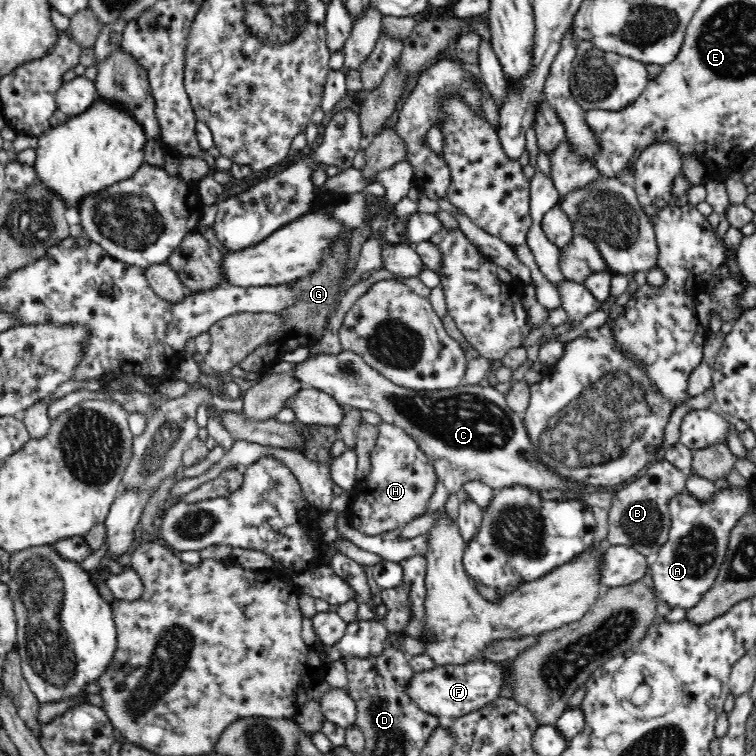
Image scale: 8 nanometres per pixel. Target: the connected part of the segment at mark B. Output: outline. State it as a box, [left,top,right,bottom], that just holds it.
[606,456,686,557]

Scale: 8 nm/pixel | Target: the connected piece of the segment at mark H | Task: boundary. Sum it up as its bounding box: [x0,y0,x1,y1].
[345,421,437,536]

